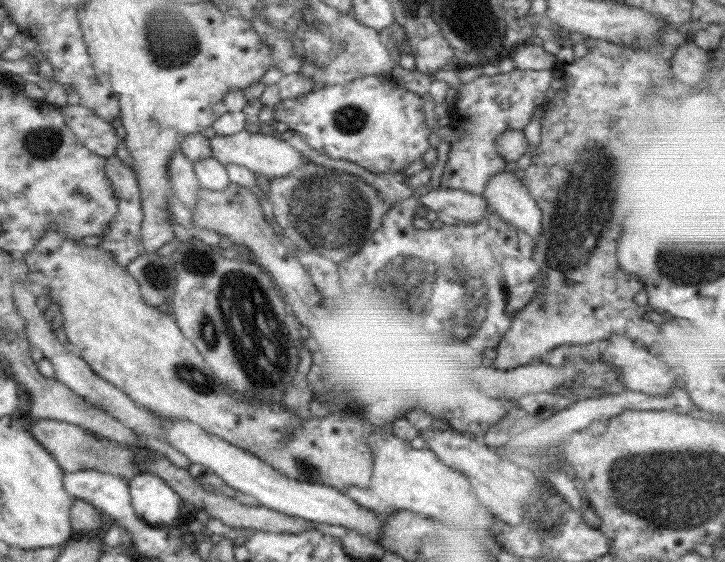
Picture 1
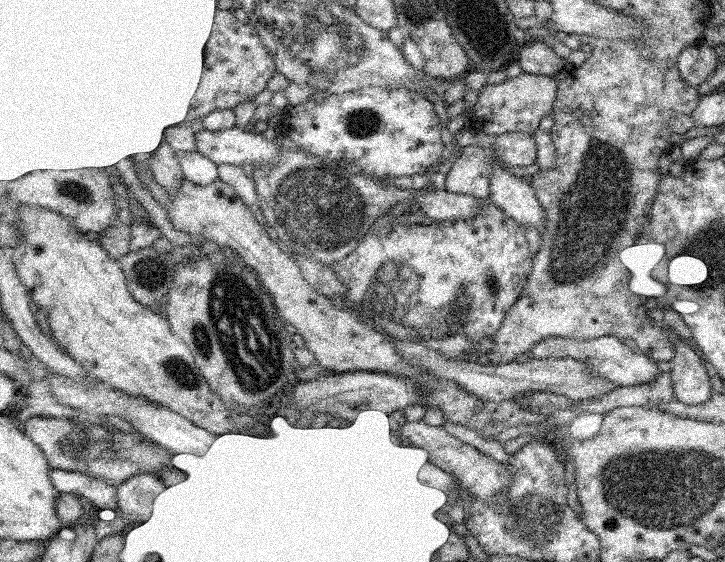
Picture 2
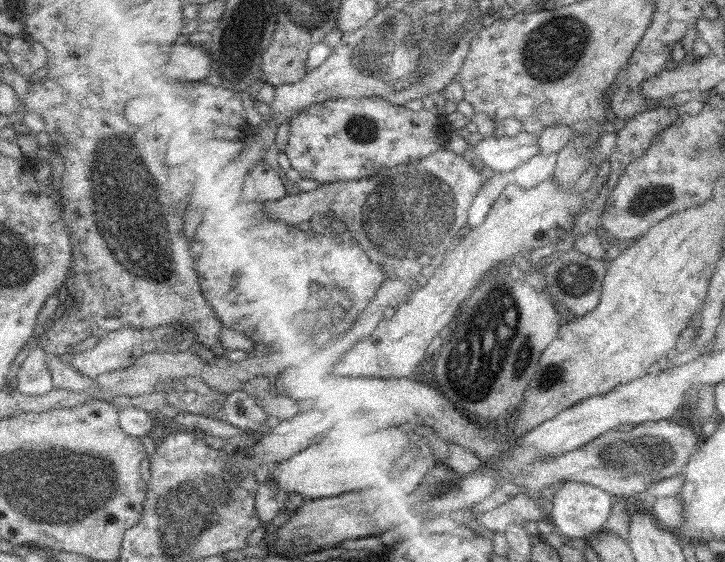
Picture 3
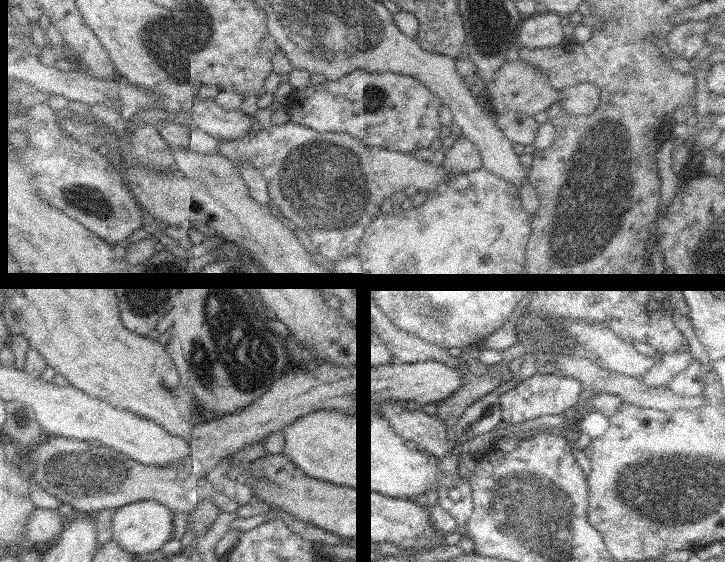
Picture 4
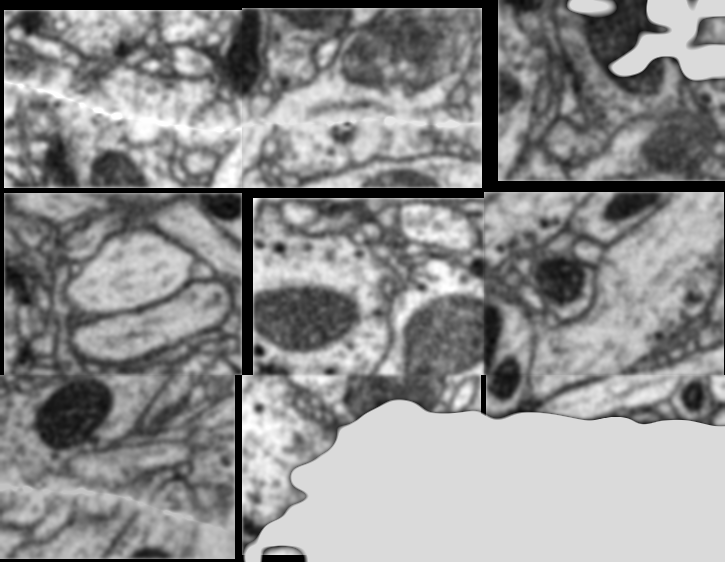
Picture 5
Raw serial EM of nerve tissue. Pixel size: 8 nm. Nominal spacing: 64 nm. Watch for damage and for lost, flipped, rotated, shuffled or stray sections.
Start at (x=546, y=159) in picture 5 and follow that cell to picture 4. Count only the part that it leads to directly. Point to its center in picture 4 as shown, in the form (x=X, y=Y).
(x=668, y=366)

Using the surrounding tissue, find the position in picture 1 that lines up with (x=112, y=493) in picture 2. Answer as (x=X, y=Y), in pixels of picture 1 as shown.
(x=121, y=496)

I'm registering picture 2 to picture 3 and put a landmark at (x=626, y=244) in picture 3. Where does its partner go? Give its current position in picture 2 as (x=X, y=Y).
(x=102, y=238)

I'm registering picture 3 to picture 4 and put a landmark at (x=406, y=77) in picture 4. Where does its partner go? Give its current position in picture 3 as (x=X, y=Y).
(x=322, y=106)

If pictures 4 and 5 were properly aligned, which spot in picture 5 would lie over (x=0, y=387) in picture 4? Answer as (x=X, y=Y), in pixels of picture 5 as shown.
(x=708, y=368)

